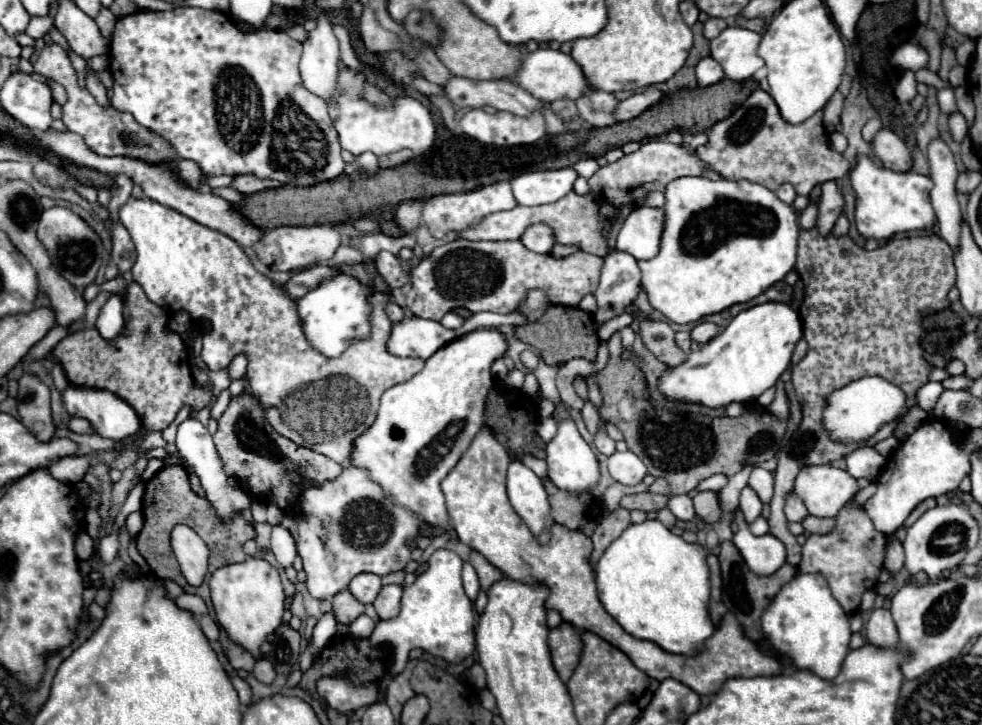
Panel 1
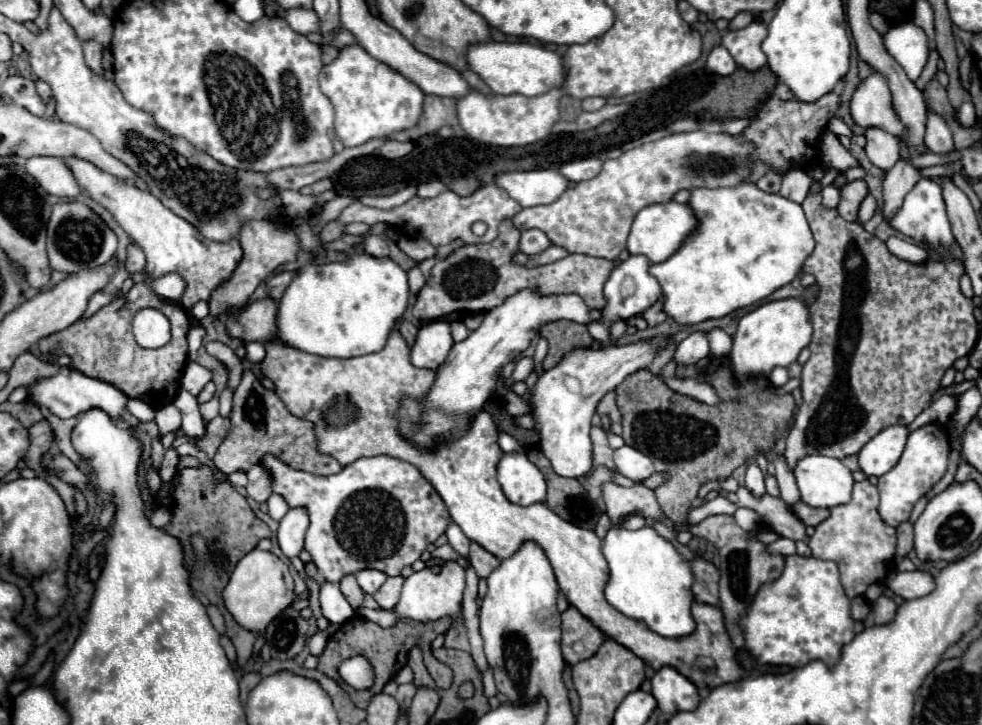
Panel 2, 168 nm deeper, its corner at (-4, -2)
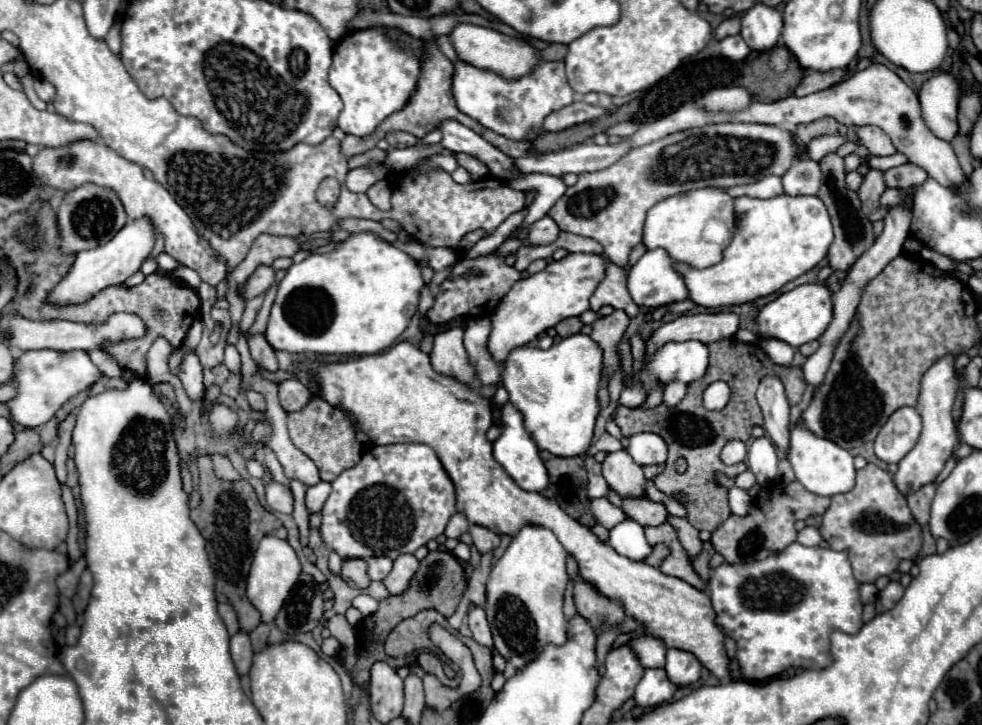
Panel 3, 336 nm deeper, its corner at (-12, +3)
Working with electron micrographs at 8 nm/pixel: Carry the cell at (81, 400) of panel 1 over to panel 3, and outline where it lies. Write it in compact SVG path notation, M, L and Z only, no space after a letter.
M25 351L15 359L13 367L13 387L17 389L17 395L5 403L11 411L11 421L29 429L39 427L47 423L67 399L93 385L97 379L101 379L101 373L87 351Z

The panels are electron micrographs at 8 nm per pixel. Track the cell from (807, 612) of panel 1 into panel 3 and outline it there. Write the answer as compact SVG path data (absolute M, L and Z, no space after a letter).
M797 541L763 561L743 565L721 563L711 571L709 599L715 609L715 623L737 643L735 659L745 681L767 681L767 677L777 677L789 667L823 669L823 665L831 663L831 633L835 629L857 633L863 627L859 583L853 577L847 553L823 547L805 547Z

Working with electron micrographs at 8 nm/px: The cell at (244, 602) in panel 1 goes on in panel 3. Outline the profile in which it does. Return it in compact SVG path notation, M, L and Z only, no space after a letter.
M275 535L263 537L263 541L259 543L259 547L255 551L251 571L247 577L247 597L259 609L263 623L271 623L275 619L275 615L279 613L291 587L299 579L299 573L301 573L301 563L299 563L293 547Z

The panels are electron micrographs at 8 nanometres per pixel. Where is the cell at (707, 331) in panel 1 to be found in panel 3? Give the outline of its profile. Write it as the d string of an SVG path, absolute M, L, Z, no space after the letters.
M669 341L667 345L659 347L651 357L643 359L643 367L637 373L631 373L629 379L625 381L625 387L633 387L635 383L641 387L641 391L647 395L659 387L669 385L671 381L683 381L685 385L689 385L691 381L697 381L703 377L705 369L707 369L707 345L703 345L701 341Z

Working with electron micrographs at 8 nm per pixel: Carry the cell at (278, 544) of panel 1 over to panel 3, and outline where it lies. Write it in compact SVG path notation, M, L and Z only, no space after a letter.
M319 481L319 485L311 485L307 489L307 495L305 495L305 503L307 503L307 509L309 513L317 513L321 511L325 499L329 497L331 493L331 483L329 481Z

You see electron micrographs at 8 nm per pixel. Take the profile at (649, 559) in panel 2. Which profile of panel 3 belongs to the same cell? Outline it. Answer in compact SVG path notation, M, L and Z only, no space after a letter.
M625 519L625 521L617 523L611 529L609 545L619 555L625 555L625 557L629 557L633 561L643 561L653 551L653 547L645 539L643 527L639 523L635 523L633 519Z

